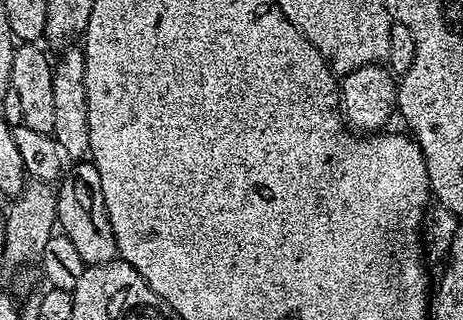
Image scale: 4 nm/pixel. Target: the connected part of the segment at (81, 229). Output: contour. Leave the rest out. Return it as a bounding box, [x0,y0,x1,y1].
[56,159,118,266]

